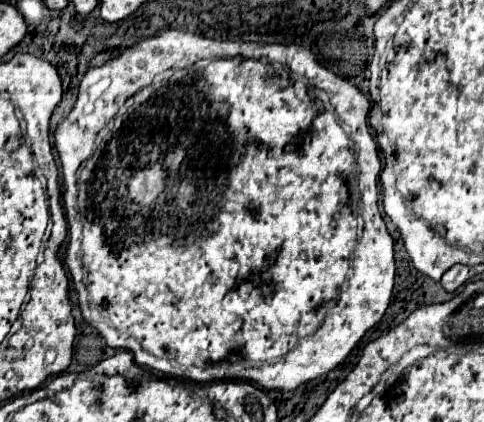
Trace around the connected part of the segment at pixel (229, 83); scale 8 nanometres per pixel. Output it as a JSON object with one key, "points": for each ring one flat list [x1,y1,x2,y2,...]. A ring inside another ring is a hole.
{"points":[[164,28,158,30,154,36,140,38,134,46,124,48,116,58,104,62,102,66,88,68,86,72,88,74,84,74,80,82,80,92,74,108,53,133,55,149,62,165,63,187,66,189,66,181,72,181,70,184,74,184,70,186,70,190,66,190,66,208,80,206,82,216,79,244,73,241,69,243,64,264,72,278,84,320,98,330,98,334,106,340,110,348,128,349,134,354,134,360,138,364,156,368,166,374,176,374,178,378,190,378,200,384,224,378,252,380,266,390,292,392,298,386,341,365,352,352,352,348,358,344,358,340,382,320,392,300,392,288,396,278,394,240,388,234,380,212,378,178,382,172,382,162,378,158,376,138,372,136,366,122,368,112,372,108,370,98,358,86,322,66,316,60,314,52,304,46,207,38,172,28],[270,62,284,62,287,68,274,68],[288,68,296,74,304,74,306,78,310,78,312,86,326,90,326,94,330,96,330,104,334,106,336,114,340,114,340,122,344,122,344,126,352,130,352,146,356,146,356,156,350,146,350,136,338,122,338,116,326,110,322,100,318,100,304,82,294,80]]}

